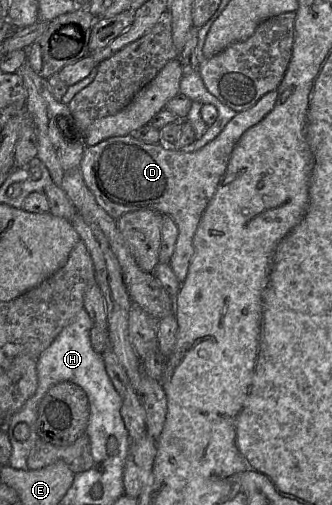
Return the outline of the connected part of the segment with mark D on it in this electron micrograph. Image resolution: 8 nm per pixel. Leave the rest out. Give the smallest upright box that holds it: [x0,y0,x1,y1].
[80,90,276,283]

